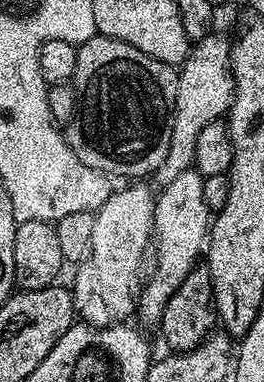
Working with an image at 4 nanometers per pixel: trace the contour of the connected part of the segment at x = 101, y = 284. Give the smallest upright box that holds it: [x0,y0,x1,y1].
[71,183,155,329]

